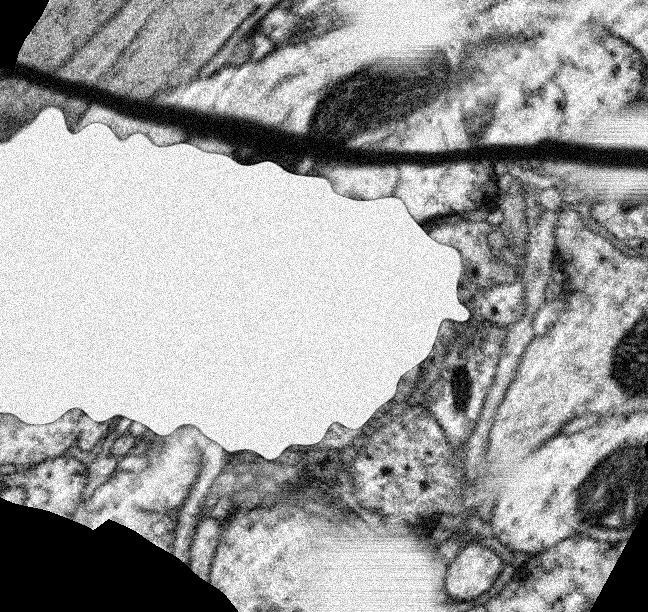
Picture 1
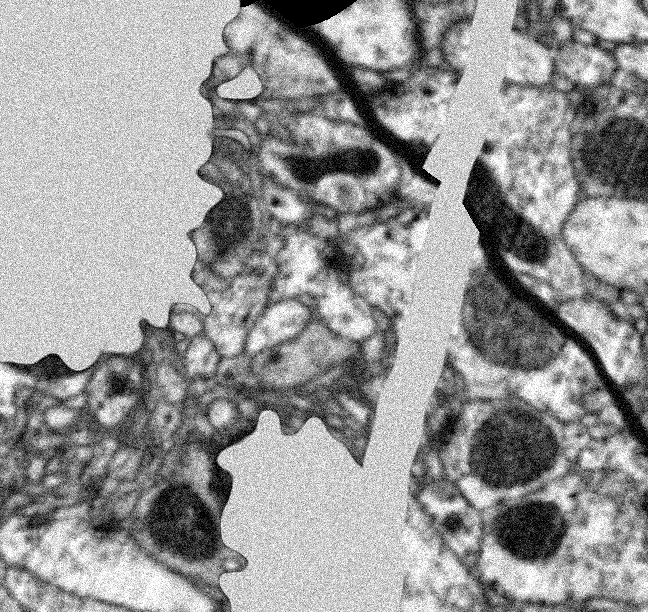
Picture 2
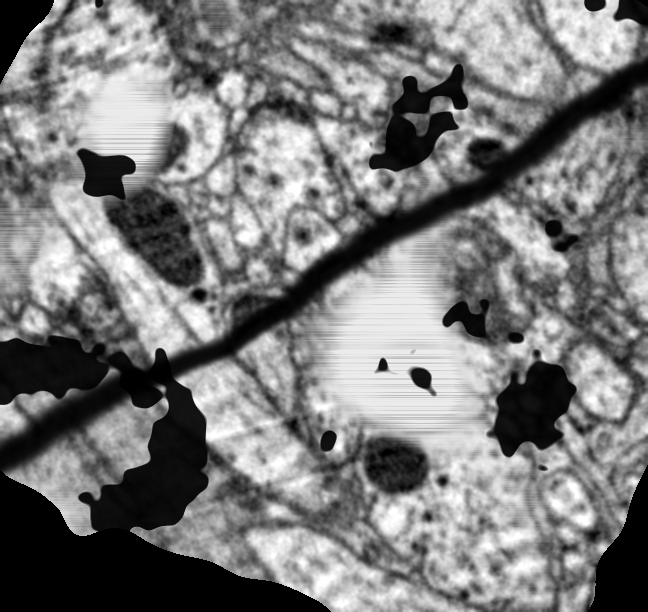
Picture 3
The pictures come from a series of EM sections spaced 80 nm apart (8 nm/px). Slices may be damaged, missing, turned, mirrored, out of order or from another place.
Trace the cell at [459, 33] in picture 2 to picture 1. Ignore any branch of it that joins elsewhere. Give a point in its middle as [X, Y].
[475, 570]

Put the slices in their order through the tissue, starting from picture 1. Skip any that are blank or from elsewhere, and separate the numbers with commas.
1, 3, 2

